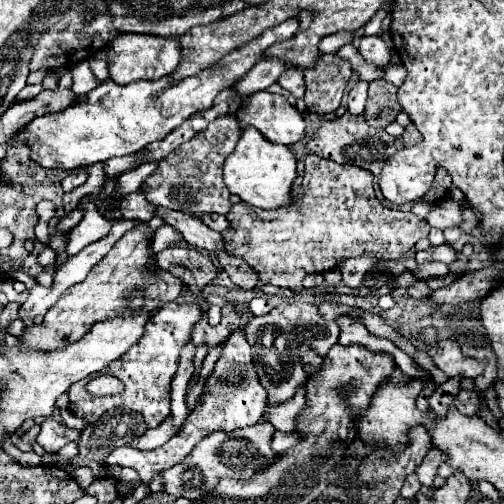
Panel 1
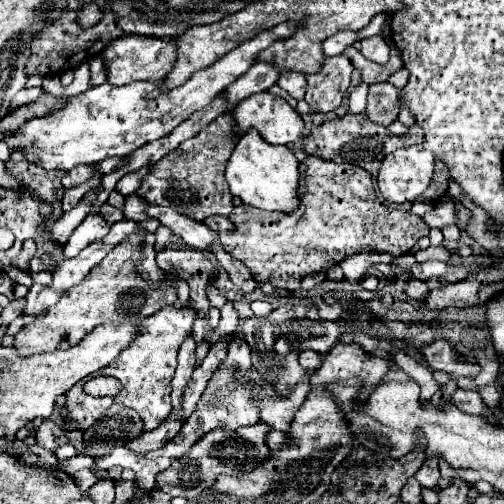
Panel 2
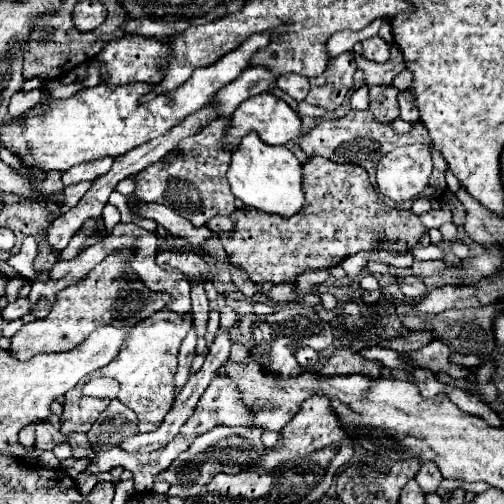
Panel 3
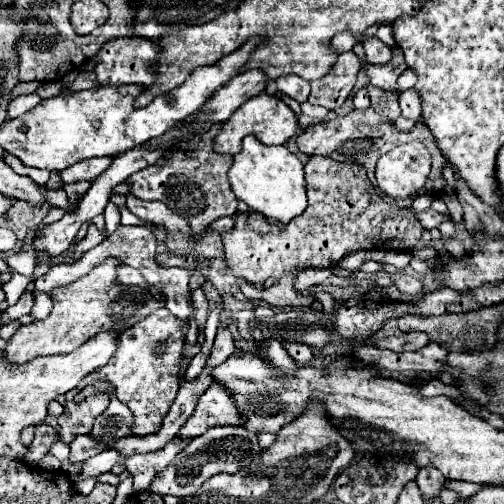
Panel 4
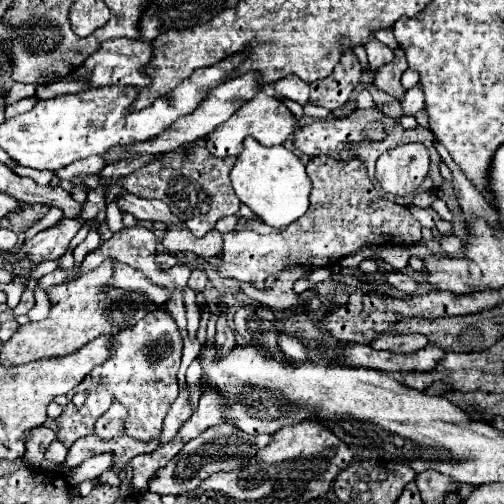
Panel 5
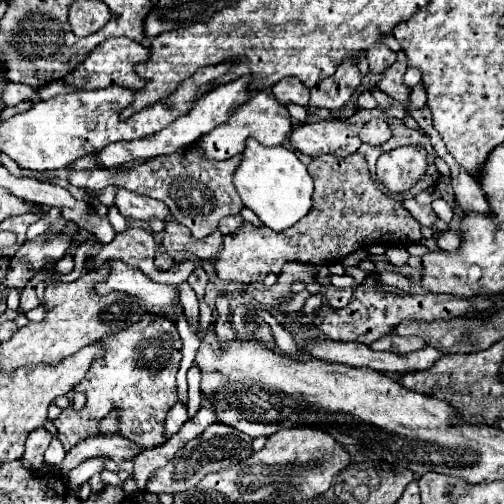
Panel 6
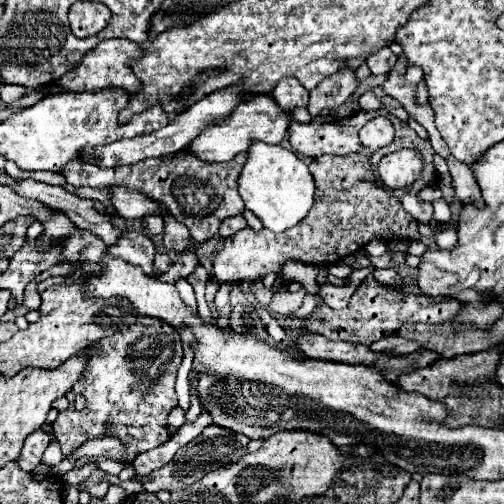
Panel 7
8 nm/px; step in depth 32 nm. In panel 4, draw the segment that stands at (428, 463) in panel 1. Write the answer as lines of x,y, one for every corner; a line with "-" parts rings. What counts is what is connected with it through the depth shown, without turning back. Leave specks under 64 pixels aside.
422,468
416,476
416,484
418,484
424,500
428,500
430,496
438,496
438,490
442,488
444,480
446,478
436,468

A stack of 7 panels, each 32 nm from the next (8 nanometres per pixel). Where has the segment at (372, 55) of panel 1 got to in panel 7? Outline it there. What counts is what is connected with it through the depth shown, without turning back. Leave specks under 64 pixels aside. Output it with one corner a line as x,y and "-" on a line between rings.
380,48
380,52
374,52
366,60
372,74
388,74
392,70
394,62
396,62
396,54
390,48

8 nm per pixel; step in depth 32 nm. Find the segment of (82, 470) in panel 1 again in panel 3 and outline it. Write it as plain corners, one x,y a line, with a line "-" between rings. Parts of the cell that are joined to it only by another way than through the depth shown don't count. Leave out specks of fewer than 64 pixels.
86,470
76,476
76,488
78,488
82,494
88,494
88,492
94,488
96,482
98,482
98,478
96,478
94,474
88,474

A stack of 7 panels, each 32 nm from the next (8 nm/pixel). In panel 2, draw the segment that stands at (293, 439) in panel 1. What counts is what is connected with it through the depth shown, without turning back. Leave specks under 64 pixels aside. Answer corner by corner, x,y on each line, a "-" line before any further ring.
272,430
266,435
265,442
271,450
278,450
286,445
287,438
283,432

